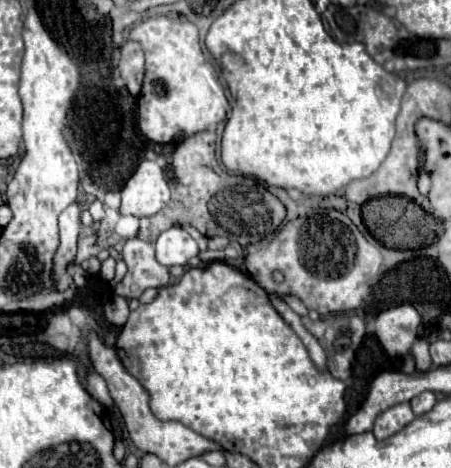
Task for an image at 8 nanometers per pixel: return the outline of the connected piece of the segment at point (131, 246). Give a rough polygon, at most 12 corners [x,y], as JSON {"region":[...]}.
{"region":[[127,239],[121,251],[129,269],[125,299],[137,299],[149,287],[165,287],[169,269],[155,259],[153,245]]}

